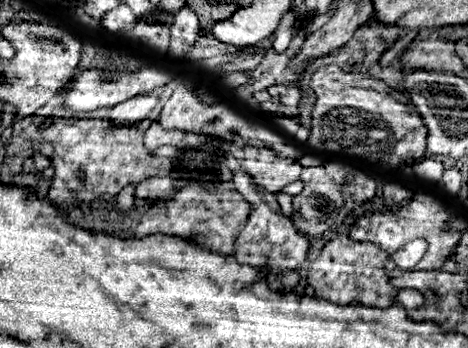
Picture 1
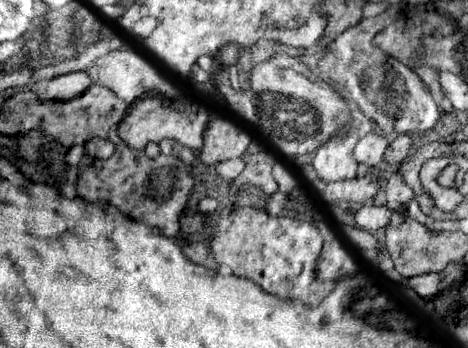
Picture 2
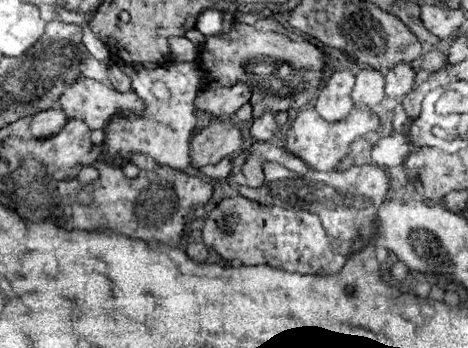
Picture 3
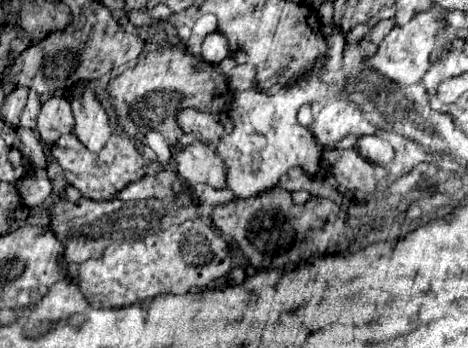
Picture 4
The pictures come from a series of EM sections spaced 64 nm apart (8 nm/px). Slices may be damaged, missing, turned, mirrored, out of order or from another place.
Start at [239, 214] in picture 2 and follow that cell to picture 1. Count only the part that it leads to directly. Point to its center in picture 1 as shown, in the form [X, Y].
[347, 272]

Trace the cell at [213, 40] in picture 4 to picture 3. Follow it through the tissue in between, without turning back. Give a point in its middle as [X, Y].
[211, 24]

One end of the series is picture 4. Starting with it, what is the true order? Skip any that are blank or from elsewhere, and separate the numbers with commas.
4, 3, 2, 1

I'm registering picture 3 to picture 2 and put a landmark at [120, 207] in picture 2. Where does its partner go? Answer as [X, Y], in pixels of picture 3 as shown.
[119, 233]

